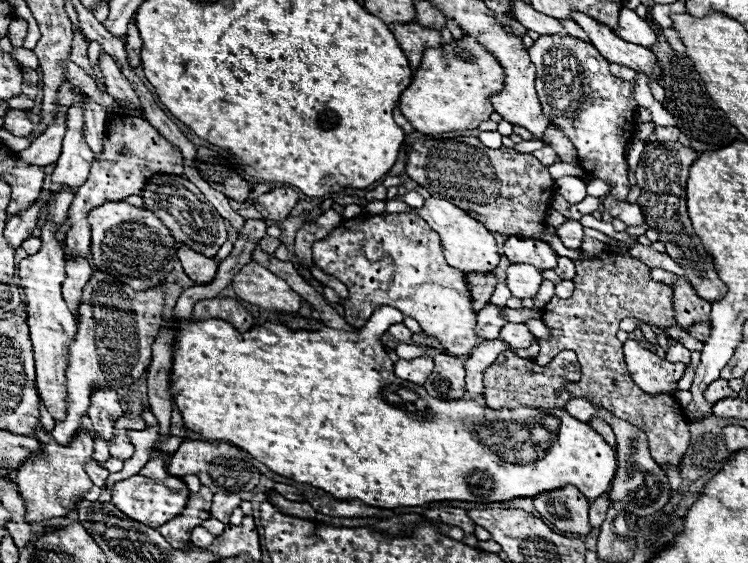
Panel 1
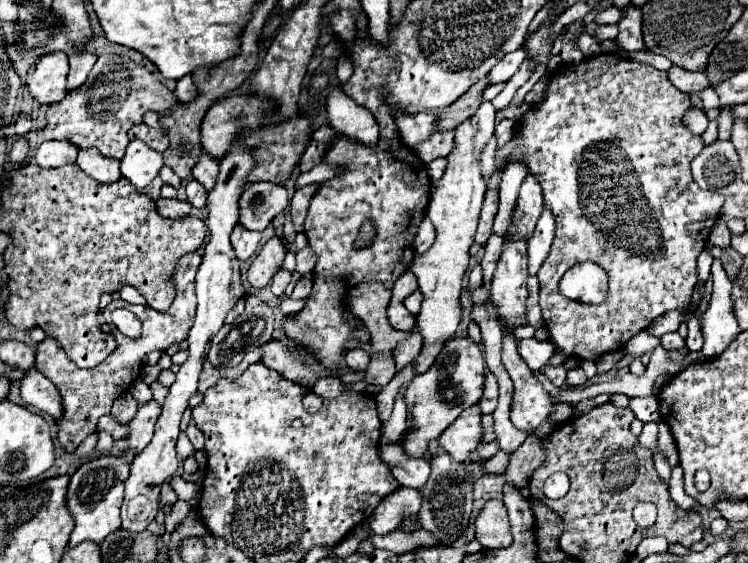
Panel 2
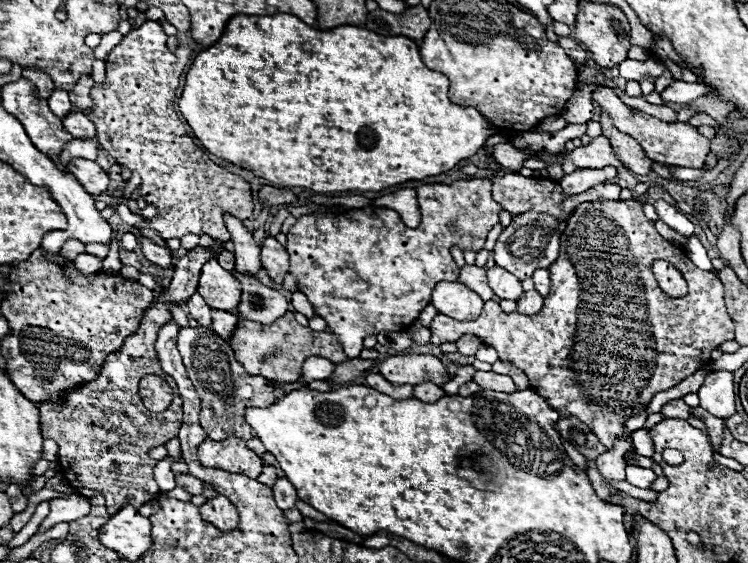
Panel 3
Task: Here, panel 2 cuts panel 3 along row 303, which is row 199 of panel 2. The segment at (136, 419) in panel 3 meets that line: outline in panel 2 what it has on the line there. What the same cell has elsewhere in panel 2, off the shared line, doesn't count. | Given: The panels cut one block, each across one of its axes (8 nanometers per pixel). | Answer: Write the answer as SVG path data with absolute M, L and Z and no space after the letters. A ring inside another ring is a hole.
M158 198L156 208L158 208L158 214L164 218L184 218L190 214L192 204L188 200L178 200L178 198L172 198L172 200Z

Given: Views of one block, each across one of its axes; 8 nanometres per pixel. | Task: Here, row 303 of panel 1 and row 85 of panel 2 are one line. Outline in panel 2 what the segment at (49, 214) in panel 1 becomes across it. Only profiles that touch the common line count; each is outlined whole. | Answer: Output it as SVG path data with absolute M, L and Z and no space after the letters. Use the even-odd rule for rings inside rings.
M52 52L36 60L36 66L26 76L26 86L34 100L40 104L54 104L66 96L68 56Z

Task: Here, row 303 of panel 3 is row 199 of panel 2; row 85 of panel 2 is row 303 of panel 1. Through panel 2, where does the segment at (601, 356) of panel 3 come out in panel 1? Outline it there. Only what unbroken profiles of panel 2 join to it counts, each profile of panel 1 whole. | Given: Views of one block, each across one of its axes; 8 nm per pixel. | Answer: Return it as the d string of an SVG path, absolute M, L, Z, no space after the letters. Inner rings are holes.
M582 254L582 262L576 262L578 272L574 276L576 290L570 298L552 298L544 306L544 324L552 328L550 340L538 340L540 354L536 364L544 366L560 350L574 350L582 366L582 378L578 382L568 382L566 390L572 398L584 396L592 398L594 404L610 410L622 420L642 426L648 434L650 454L658 464L670 462L680 464L680 456L686 452L690 442L688 420L684 410L670 394L646 394L640 390L626 370L622 344L616 338L618 324L622 318L640 318L642 322L668 328L674 324L672 290L666 284L654 282L650 278L650 268L630 254L614 254L604 258L592 258Z

